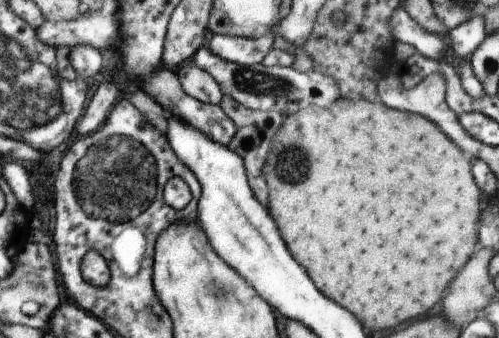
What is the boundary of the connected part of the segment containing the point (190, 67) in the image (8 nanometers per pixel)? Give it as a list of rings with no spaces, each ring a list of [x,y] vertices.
[[[190,61],[182,63],[175,72],[186,95],[206,104],[219,104],[221,89],[216,80],[204,69]]]

